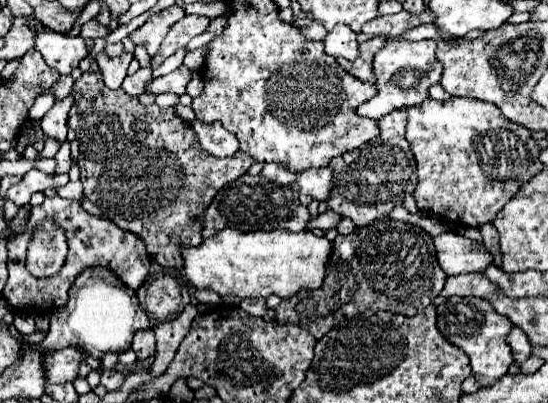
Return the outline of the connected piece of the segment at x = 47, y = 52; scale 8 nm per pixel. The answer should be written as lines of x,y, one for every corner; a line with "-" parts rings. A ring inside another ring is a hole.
43,32
35,36
35,50
41,52
45,62
59,74
69,74
79,66
81,58
87,54
85,40
81,36
67,36
59,32

